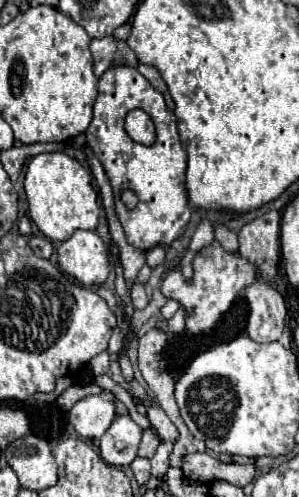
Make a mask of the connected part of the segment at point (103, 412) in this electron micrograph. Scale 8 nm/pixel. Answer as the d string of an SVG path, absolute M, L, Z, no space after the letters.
M112 391L88 395L70 409L70 423L78 435L86 439L100 439L116 419L116 397Z

